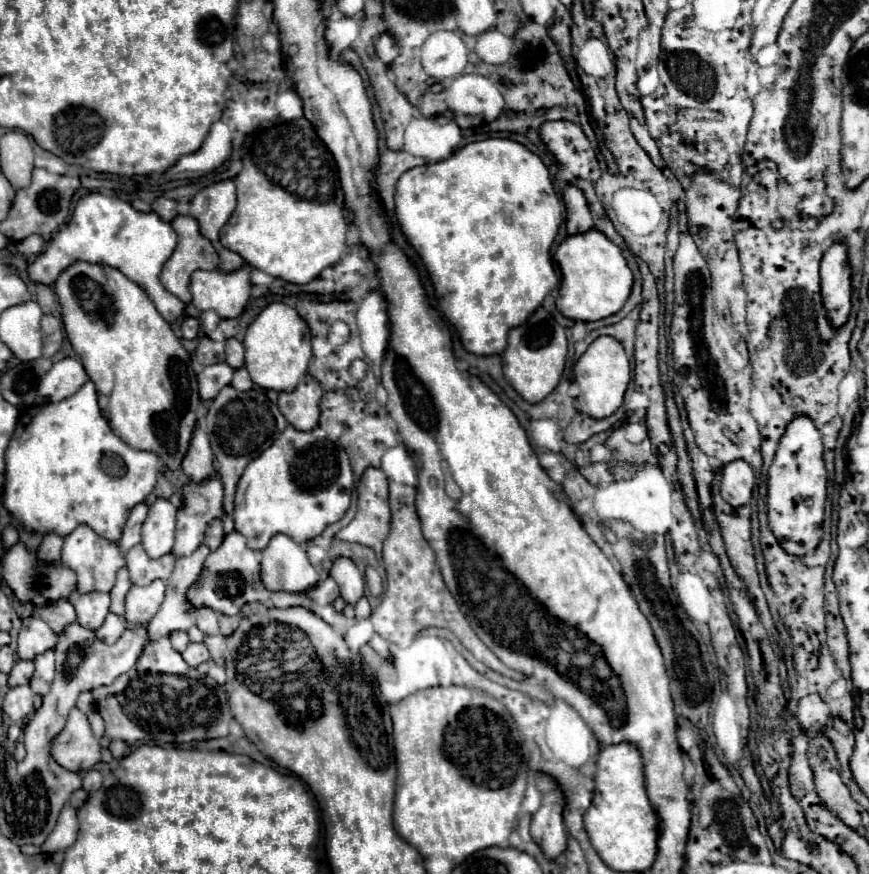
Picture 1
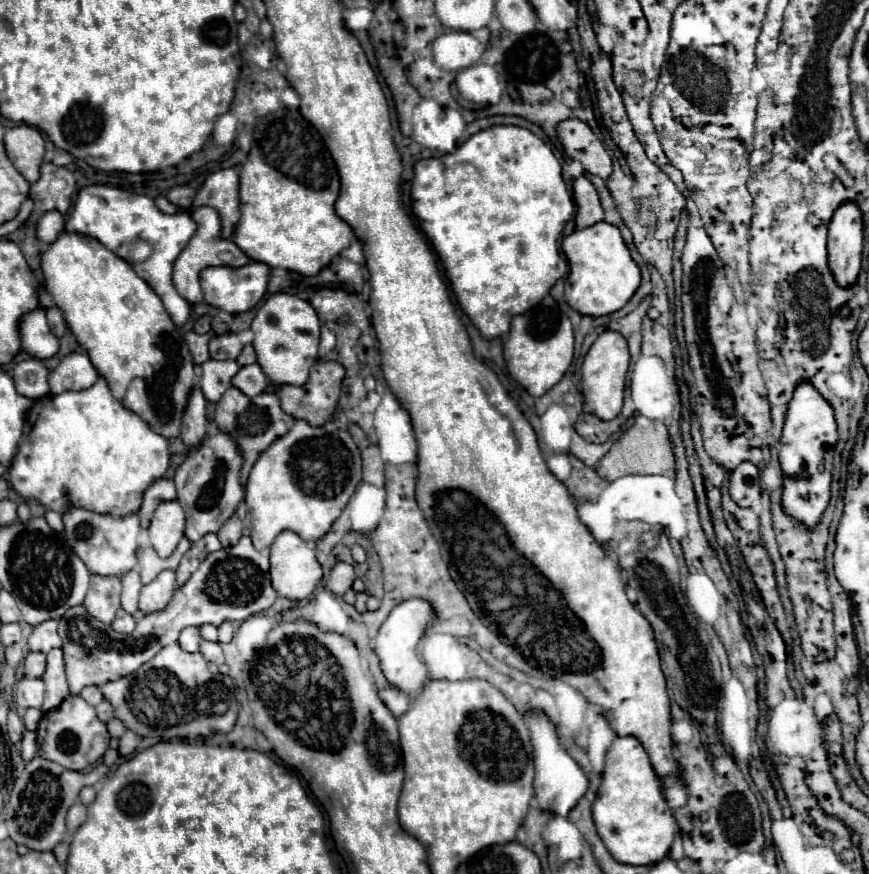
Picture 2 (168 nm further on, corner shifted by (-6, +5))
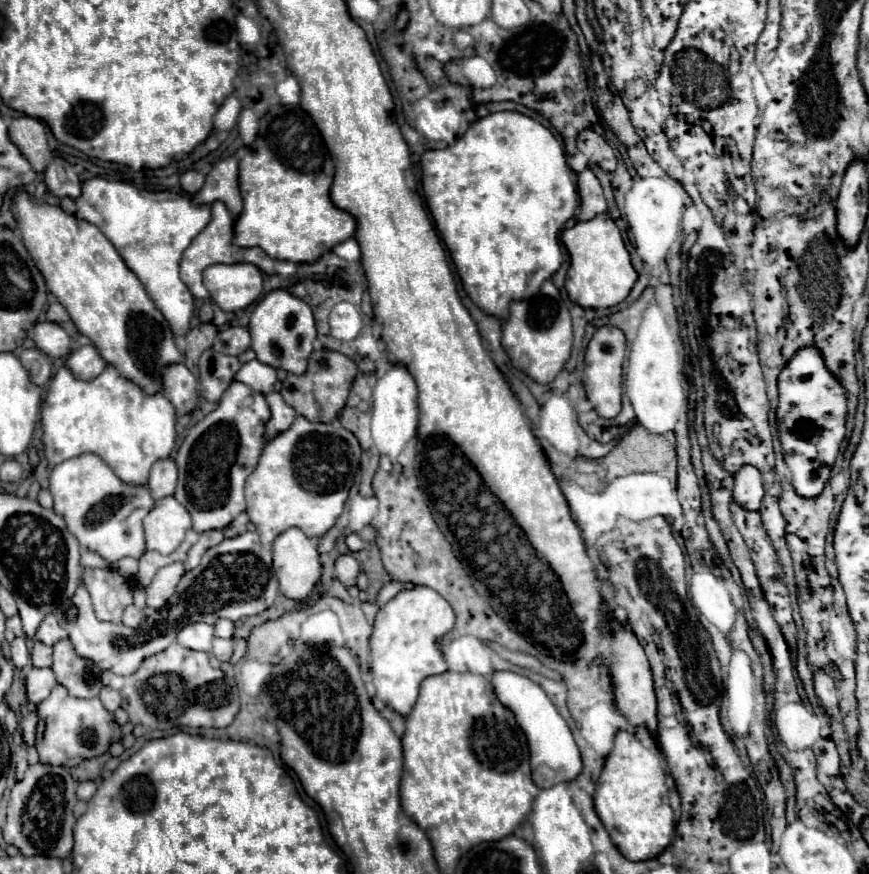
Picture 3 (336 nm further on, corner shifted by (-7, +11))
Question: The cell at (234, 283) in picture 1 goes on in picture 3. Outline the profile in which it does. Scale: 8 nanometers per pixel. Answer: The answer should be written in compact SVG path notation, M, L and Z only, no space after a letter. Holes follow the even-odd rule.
M250 263L210 265L204 271L204 285L212 301L232 313L254 303L262 293L262 271Z

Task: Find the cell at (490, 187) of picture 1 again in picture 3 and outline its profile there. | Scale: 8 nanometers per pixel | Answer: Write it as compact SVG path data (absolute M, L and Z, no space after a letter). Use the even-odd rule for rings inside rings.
M504 111L504 113L492 113L486 115L478 121L474 121L468 131L456 141L456 145L450 145L442 151L426 151L422 155L422 191L430 209L430 215L434 220L435 227L440 233L442 242L446 249L450 251L450 257L456 265L456 271L462 279L462 285L468 293L468 297L486 313L486 315L494 315L498 319L506 319L508 317L508 307L514 301L526 301L530 297L534 297L540 291L540 285L550 279L564 262L565 256L560 247L560 231L564 227L564 223L574 215L574 209L578 205L578 191L576 191L576 183L568 164L564 157L564 149L562 145L556 141L556 137L538 121L522 115L522 113L514 113L514 111Z

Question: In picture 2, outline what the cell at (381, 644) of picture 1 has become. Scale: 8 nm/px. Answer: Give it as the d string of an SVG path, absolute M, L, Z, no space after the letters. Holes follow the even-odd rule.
M419 597L407 599L401 605L393 607L393 611L383 621L383 625L379 627L379 633L375 637L375 655L379 657L379 665L381 665L385 679L393 687L397 687L401 693L411 695L411 697L427 681L427 667L417 655L417 645L419 645L419 639L429 629L433 617L435 617L435 611L433 611L433 605L429 605L429 601L419 599Z

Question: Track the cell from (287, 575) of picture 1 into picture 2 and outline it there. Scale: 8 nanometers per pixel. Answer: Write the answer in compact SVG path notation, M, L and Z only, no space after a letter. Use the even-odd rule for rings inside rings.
M283 531L277 535L277 539L271 545L271 583L275 587L275 591L291 601L301 601L307 599L313 589L317 587L317 583L321 581L321 565L315 557L315 551L309 549L309 545L293 531Z

